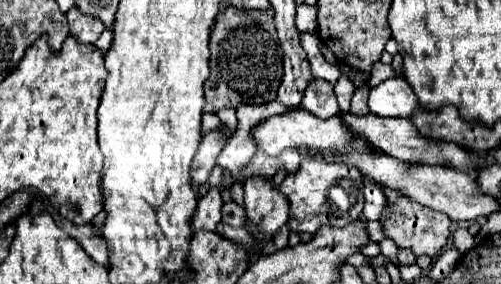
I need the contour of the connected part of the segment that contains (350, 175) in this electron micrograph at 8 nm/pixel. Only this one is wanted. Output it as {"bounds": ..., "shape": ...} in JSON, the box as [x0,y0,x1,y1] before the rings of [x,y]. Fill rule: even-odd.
{"bounds":[279,159,363,235],"shape":[[[311,159],[305,165],[301,165],[299,173],[295,173],[291,177],[285,177],[285,181],[281,183],[279,191],[289,201],[289,221],[287,221],[287,225],[295,233],[311,233],[311,235],[315,235],[323,225],[343,227],[343,225],[359,219],[361,211],[363,211],[363,181],[361,181],[361,171],[357,171],[351,165],[341,165],[341,163],[327,165],[321,159]],[[333,185],[343,185],[345,191],[351,197],[351,209],[347,213],[339,215],[339,217],[335,215],[335,209],[331,207],[331,203],[327,199],[329,187],[333,187]]]}

